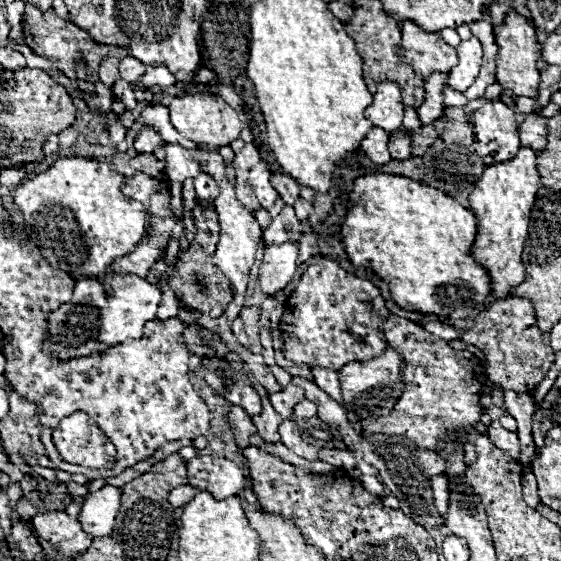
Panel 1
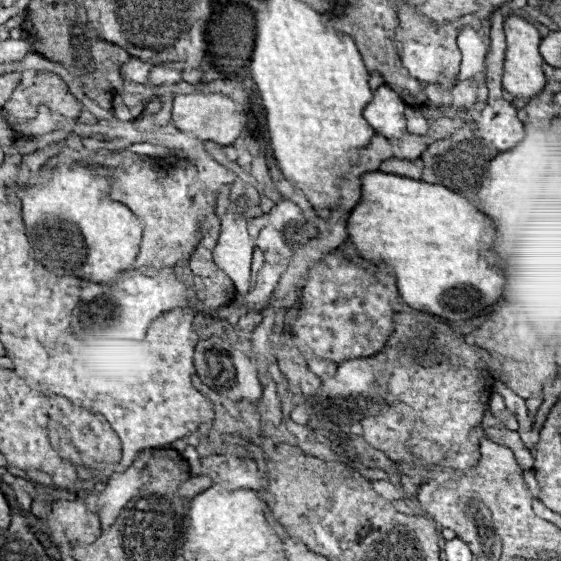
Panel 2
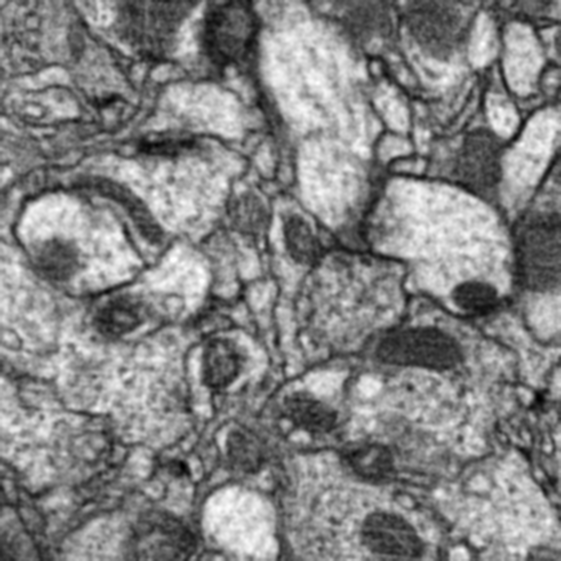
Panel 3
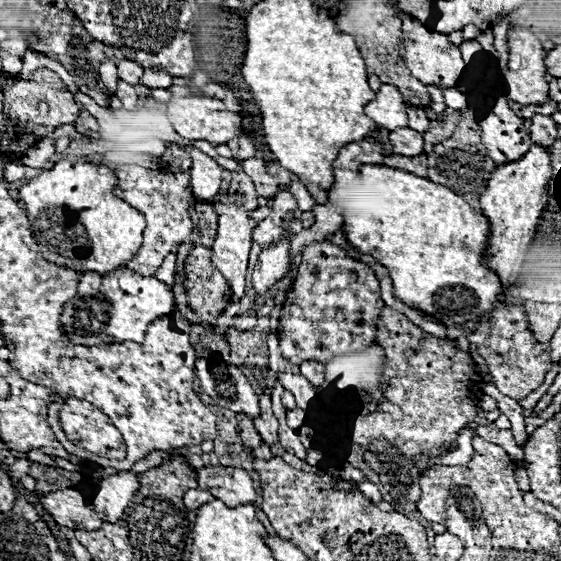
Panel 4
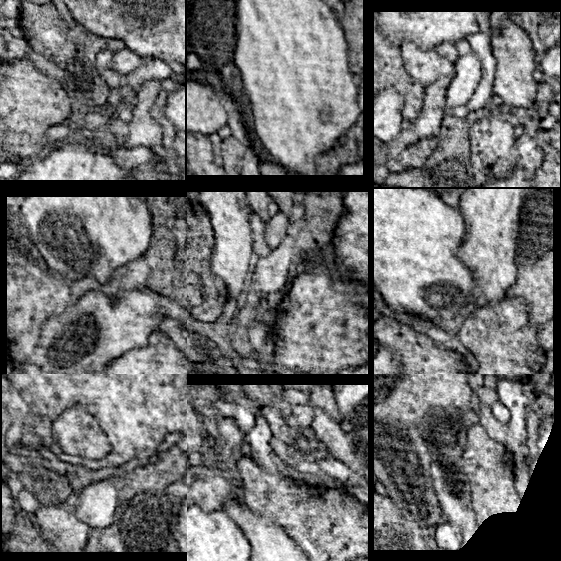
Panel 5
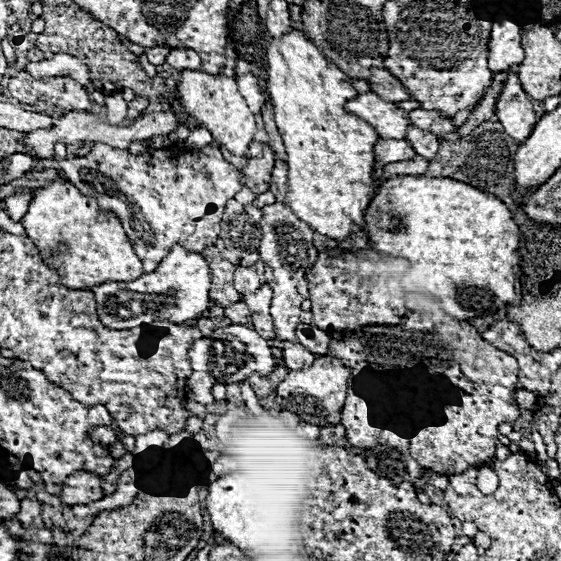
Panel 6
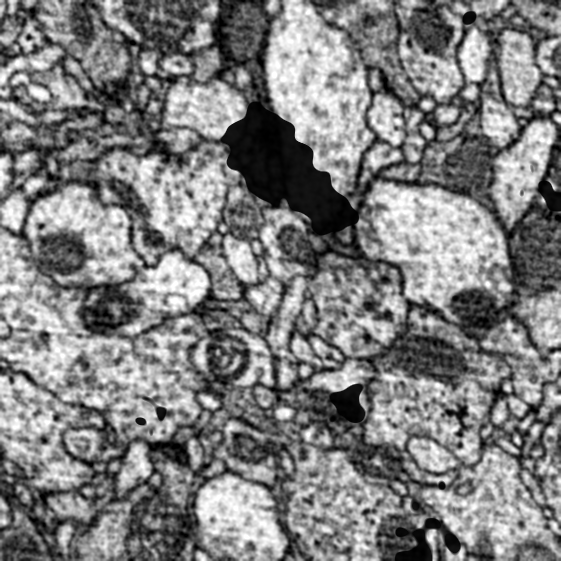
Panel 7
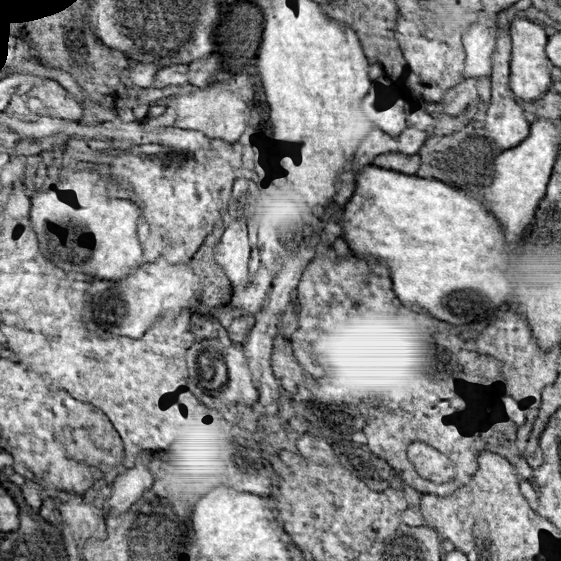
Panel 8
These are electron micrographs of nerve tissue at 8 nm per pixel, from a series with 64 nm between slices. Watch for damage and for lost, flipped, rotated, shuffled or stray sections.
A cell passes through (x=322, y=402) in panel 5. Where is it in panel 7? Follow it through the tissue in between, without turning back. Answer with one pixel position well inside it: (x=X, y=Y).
(x=333, y=359)

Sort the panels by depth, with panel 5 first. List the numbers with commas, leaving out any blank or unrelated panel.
5, 1, 4, 2, 8, 7, 3, 6

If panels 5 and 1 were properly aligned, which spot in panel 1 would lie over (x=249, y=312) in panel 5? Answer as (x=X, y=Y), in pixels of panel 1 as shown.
(x=255, y=308)

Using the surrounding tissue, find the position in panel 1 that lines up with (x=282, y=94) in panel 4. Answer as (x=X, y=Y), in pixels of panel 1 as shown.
(x=286, y=95)

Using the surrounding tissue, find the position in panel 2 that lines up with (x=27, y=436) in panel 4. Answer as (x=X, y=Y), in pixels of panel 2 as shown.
(x=25, y=453)

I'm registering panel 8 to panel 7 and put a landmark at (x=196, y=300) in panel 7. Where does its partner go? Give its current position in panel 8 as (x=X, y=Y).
(x=189, y=304)

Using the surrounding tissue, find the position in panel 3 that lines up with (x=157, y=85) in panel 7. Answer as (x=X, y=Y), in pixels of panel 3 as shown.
(x=145, y=95)

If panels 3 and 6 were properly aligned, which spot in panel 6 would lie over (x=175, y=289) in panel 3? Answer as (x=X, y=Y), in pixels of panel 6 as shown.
(x=170, y=292)

